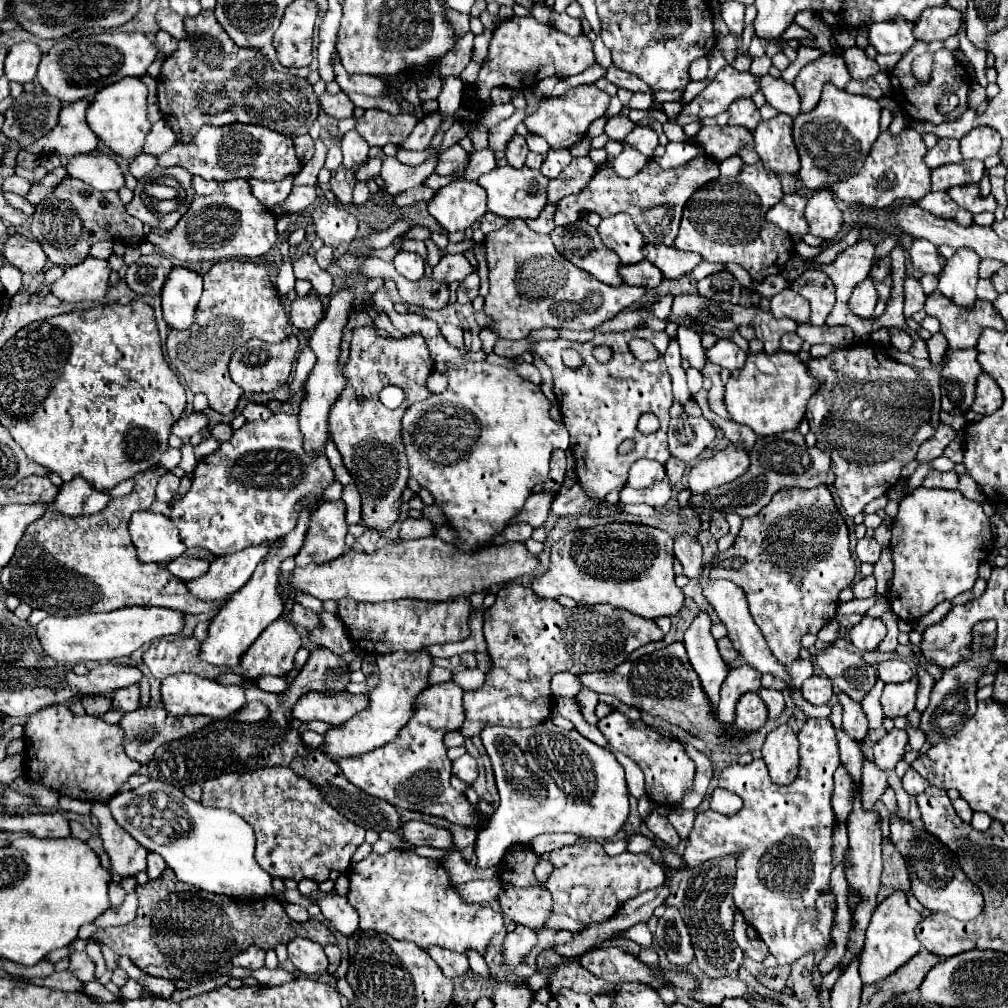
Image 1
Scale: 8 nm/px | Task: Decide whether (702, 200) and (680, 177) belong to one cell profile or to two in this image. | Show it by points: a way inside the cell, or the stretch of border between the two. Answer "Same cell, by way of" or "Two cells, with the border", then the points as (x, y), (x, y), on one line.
Two cells, with the border (674, 246), (677, 233), (679, 232), (683, 209), (686, 207), (687, 201), (705, 183), (720, 176)

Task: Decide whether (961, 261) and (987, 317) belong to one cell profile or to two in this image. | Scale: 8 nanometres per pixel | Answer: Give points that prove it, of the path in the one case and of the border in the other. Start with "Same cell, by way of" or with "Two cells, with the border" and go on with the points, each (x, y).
Two cells, with the border (938, 289), (945, 297), (951, 298), (953, 303), (966, 310), (972, 310), (978, 298)

